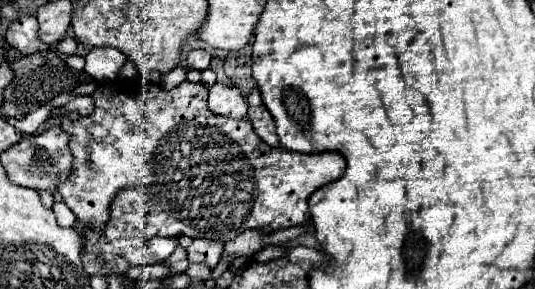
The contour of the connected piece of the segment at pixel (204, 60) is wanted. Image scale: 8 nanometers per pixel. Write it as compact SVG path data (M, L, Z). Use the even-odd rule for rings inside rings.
M194 50L188 54L188 66L194 68L194 70L206 70L212 62L212 54L206 52L206 50Z

